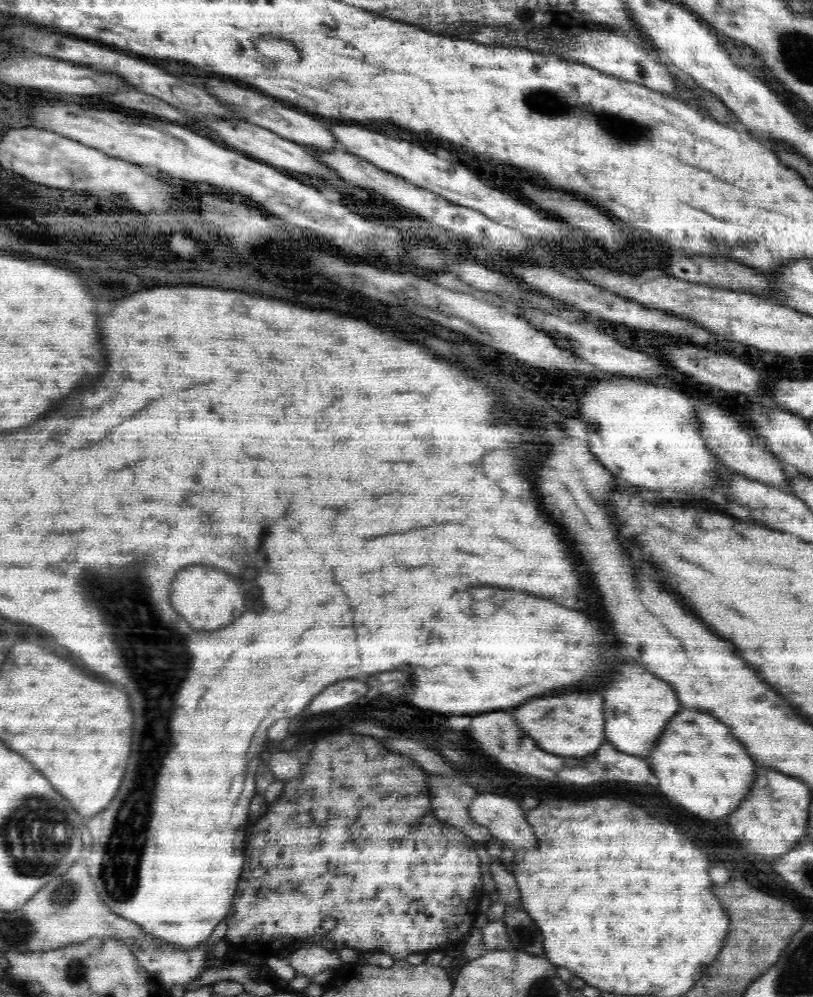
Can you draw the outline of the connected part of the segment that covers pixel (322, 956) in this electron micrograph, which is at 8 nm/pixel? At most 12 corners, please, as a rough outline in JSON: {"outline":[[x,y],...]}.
{"outline":[[304,946],[290,956],[298,975],[314,976],[343,963],[334,952]]}

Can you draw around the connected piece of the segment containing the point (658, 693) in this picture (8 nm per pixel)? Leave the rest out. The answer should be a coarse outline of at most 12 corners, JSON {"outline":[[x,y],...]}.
{"outline":[[628,660],[602,686],[604,734],[651,756],[682,707],[671,686]]}

